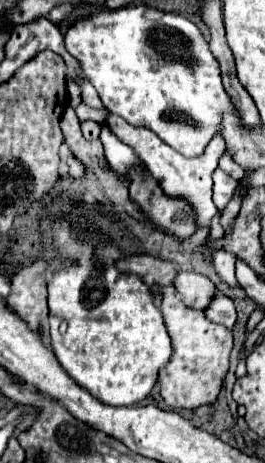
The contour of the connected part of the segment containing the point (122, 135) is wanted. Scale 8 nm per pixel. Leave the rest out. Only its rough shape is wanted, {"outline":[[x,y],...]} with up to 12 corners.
{"outline":[[120,116],[108,128],[146,164],[170,196],[186,198],[198,226],[216,214],[212,172],[224,152],[216,134],[198,158],[184,158]]}

